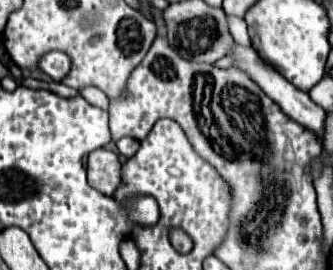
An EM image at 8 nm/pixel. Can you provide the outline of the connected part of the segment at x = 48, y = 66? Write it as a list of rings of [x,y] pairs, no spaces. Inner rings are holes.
[[[60,50],[48,52],[48,54],[42,56],[42,60],[40,60],[40,68],[42,68],[42,72],[46,72],[52,80],[62,82],[64,76],[66,76],[66,72],[70,72],[70,56],[66,56],[66,52],[60,52]]]

